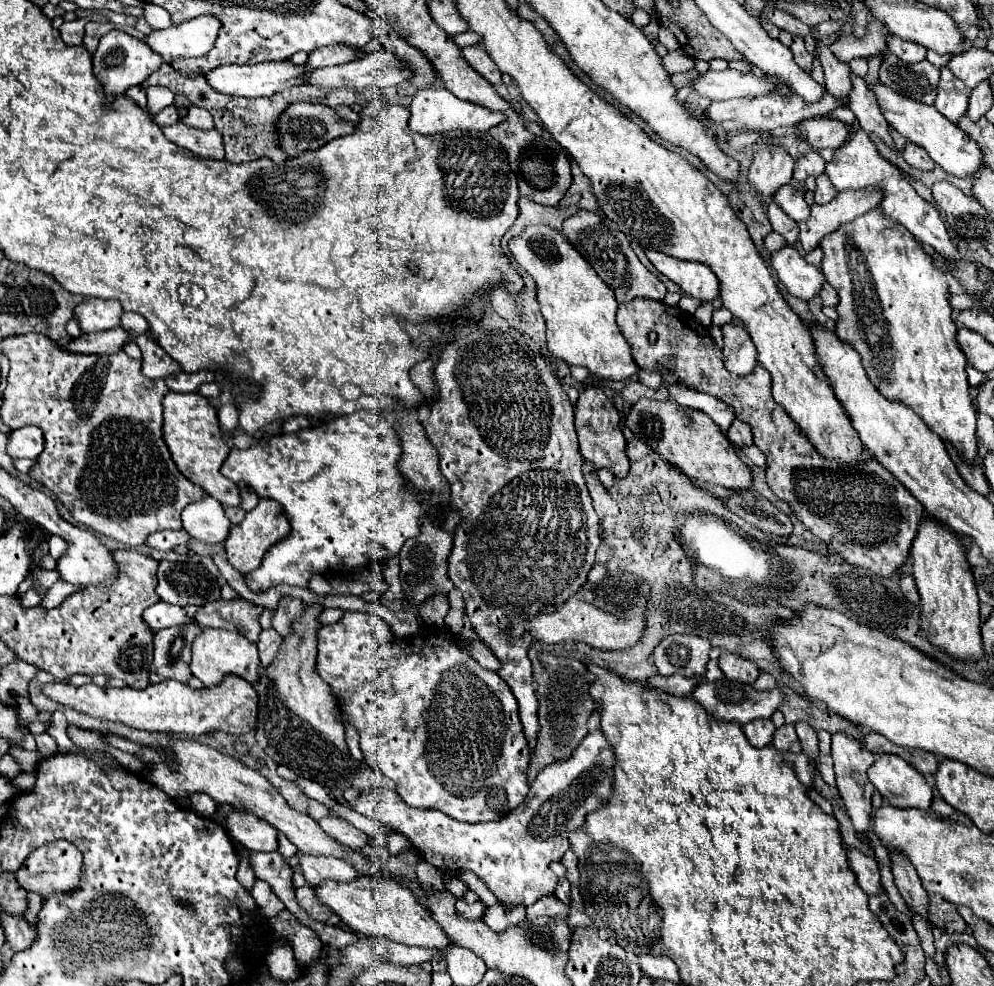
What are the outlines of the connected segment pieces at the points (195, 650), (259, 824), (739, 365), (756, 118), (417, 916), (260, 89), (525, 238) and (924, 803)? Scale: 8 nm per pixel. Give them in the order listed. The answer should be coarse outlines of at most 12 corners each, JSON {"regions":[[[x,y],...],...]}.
{"regions":[[[204,629],[190,671],[206,687],[226,675],[258,681],[256,643]],[[230,813],[228,829],[250,851],[276,851],[276,829],[254,813]],[[722,325],[728,373],[750,375],[758,365],[750,335]],[[776,93],[712,101],[704,117],[724,131],[798,125],[840,103],[808,105]],[[388,877],[314,887],[352,931],[444,949],[442,927]],[[280,63],[224,65],[206,73],[214,91],[270,97],[302,85],[306,69]],[[548,225],[508,243],[538,289],[552,357],[638,373],[614,291]],[[878,755],[868,779],[894,807],[930,809],[932,787],[912,765]]]}

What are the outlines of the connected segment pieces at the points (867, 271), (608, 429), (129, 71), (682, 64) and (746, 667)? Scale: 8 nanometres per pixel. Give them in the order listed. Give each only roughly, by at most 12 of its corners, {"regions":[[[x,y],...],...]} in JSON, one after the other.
{"regions":[[[876,207],[822,239],[836,335],[978,457],[948,277]],[[598,385],[576,403],[580,453],[628,473],[620,415]],[[118,29],[100,39],[94,73],[108,97],[140,85],[162,63]],[[682,49],[662,57],[664,69],[674,75],[692,71],[694,61]],[[722,653],[718,667],[728,681],[752,685],[760,675],[754,661]]]}

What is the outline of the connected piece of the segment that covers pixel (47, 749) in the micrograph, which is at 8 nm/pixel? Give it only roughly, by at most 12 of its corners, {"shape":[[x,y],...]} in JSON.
{"shape":[[41,733],[34,738],[38,751],[47,758],[57,753],[56,742]]}

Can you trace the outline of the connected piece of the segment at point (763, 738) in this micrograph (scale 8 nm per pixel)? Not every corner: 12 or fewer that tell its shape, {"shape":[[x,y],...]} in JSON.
{"shape":[[770,719],[750,721],[742,731],[750,745],[766,747],[772,741]]}

